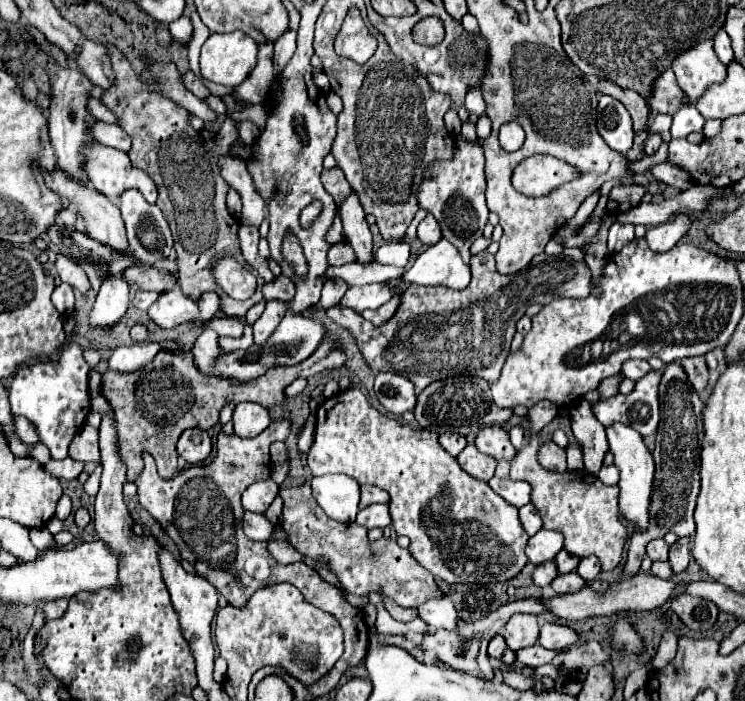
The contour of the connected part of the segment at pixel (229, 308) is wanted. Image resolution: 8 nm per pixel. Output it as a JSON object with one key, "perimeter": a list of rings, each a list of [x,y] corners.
{"perimeter":[[[259,277],[257,293],[255,293],[251,299],[247,299],[247,301],[235,301],[235,299],[229,299],[227,295],[221,293],[221,297],[219,297],[219,299],[221,299],[219,309],[225,313],[225,317],[245,317],[245,313],[247,313],[255,303],[259,303],[259,301],[263,299],[261,287],[263,287],[263,281],[261,281],[261,277]]]}

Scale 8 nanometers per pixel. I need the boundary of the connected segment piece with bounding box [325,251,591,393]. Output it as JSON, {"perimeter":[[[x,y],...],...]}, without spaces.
{"perimeter":[[[481,251],[471,257],[471,283],[457,291],[447,287],[417,287],[405,291],[401,309],[381,327],[371,325],[353,309],[335,305],[327,309],[327,317],[355,335],[365,363],[373,371],[389,371],[409,377],[417,393],[441,377],[461,373],[477,373],[489,383],[501,375],[505,357],[509,355],[517,321],[533,303],[549,303],[555,297],[587,297],[589,267],[583,261],[573,261],[565,255],[537,255],[525,269],[513,275],[501,275],[495,267],[495,257]]]}

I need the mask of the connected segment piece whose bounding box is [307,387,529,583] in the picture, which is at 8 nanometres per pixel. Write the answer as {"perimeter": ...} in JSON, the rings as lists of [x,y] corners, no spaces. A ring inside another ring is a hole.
{"perimeter":[[[347,389],[325,399],[317,409],[315,441],[307,453],[307,465],[313,475],[345,473],[359,485],[379,485],[391,495],[389,509],[397,535],[411,539],[411,555],[435,577],[445,583],[495,583],[513,579],[527,563],[525,545],[529,535],[517,521],[517,507],[499,497],[487,483],[465,473],[455,457],[441,449],[435,431],[413,429],[399,419],[381,415],[371,407],[359,389]]]}

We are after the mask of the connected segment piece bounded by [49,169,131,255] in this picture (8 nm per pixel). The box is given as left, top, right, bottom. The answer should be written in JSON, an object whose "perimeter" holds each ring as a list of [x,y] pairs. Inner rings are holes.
{"perimeter":[[[57,169],[57,173],[53,173],[53,177],[49,177],[49,185],[53,185],[53,191],[69,197],[73,209],[77,209],[77,221],[79,221],[79,225],[85,225],[85,229],[89,229],[89,237],[121,255],[131,253],[125,223],[119,215],[119,207],[113,201],[109,201],[105,195],[95,193],[95,189],[77,189],[77,185],[69,185],[69,181],[65,181],[65,175],[61,175],[59,171],[61,169]]]}

